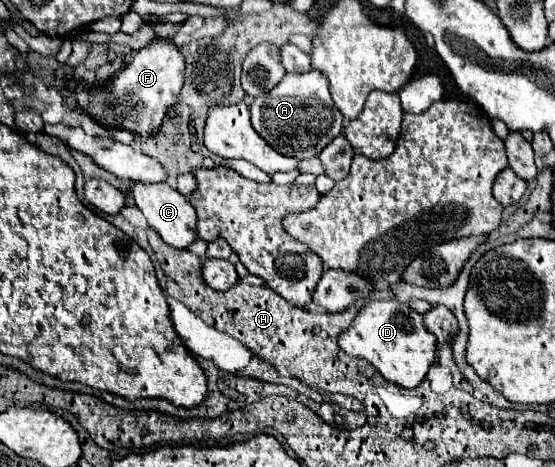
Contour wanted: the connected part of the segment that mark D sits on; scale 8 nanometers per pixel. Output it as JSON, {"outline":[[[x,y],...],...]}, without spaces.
{"outline":[[[372,300],[362,306],[352,324],[340,332],[338,346],[348,356],[370,362],[388,382],[404,388],[416,388],[426,378],[436,354],[436,338],[426,332],[422,316],[398,300]]]}

